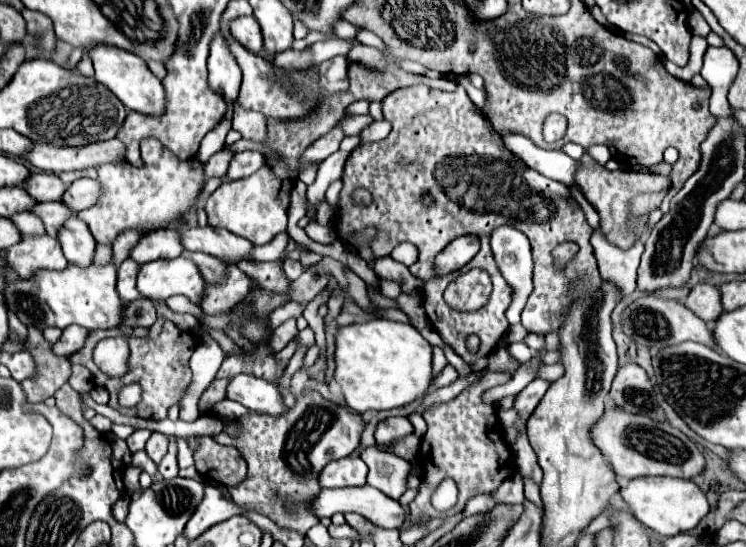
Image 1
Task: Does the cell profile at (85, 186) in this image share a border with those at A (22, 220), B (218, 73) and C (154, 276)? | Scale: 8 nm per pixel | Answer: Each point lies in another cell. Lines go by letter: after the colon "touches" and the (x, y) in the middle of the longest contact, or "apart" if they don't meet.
A: apart
B: apart
C: apart

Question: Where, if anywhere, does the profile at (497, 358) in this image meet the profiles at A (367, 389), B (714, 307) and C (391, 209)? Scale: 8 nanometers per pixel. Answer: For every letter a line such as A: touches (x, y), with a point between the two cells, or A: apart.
A: apart
B: apart
C: touches (495, 347)

